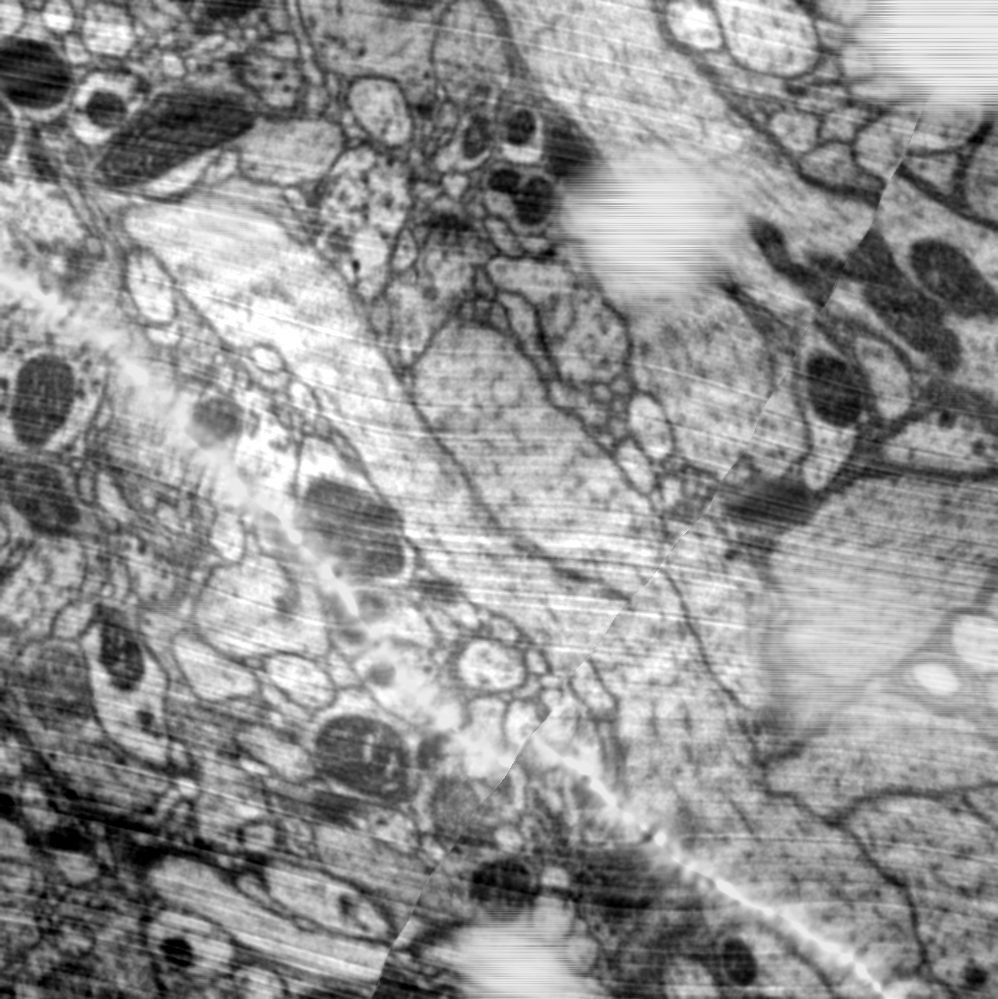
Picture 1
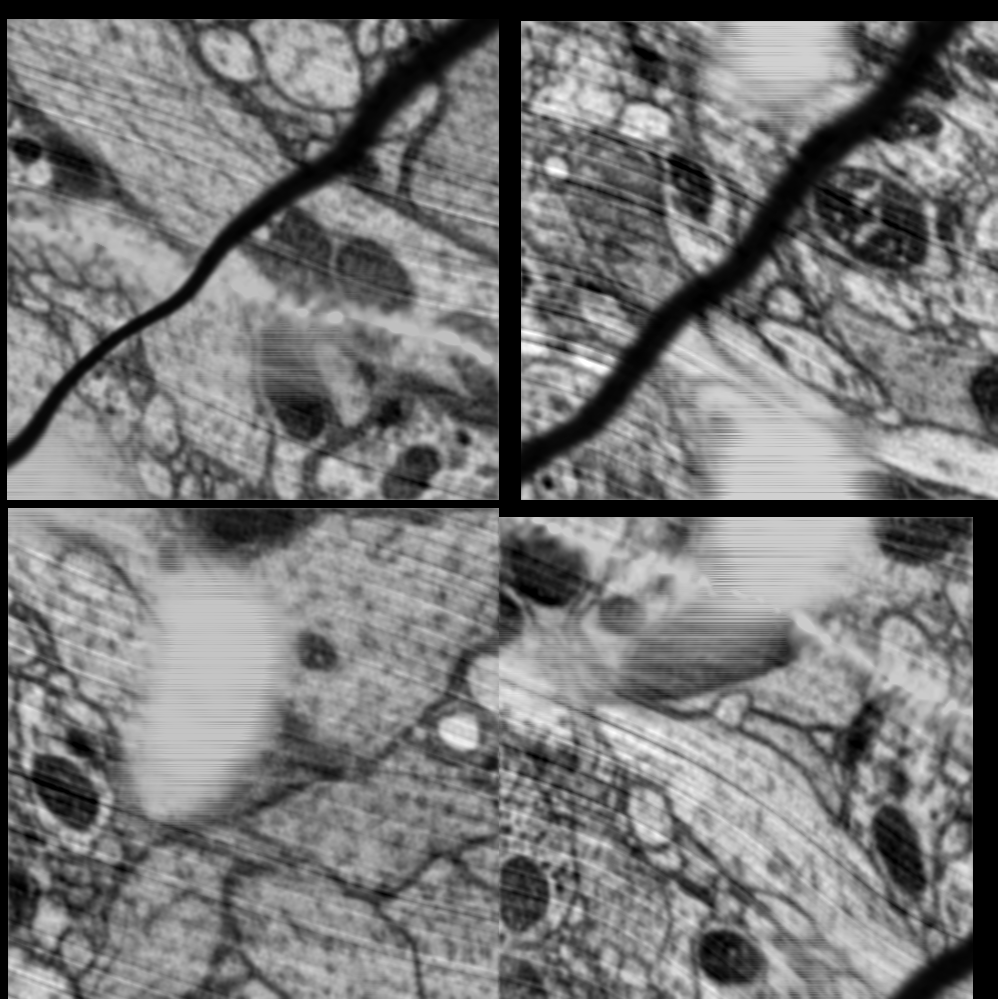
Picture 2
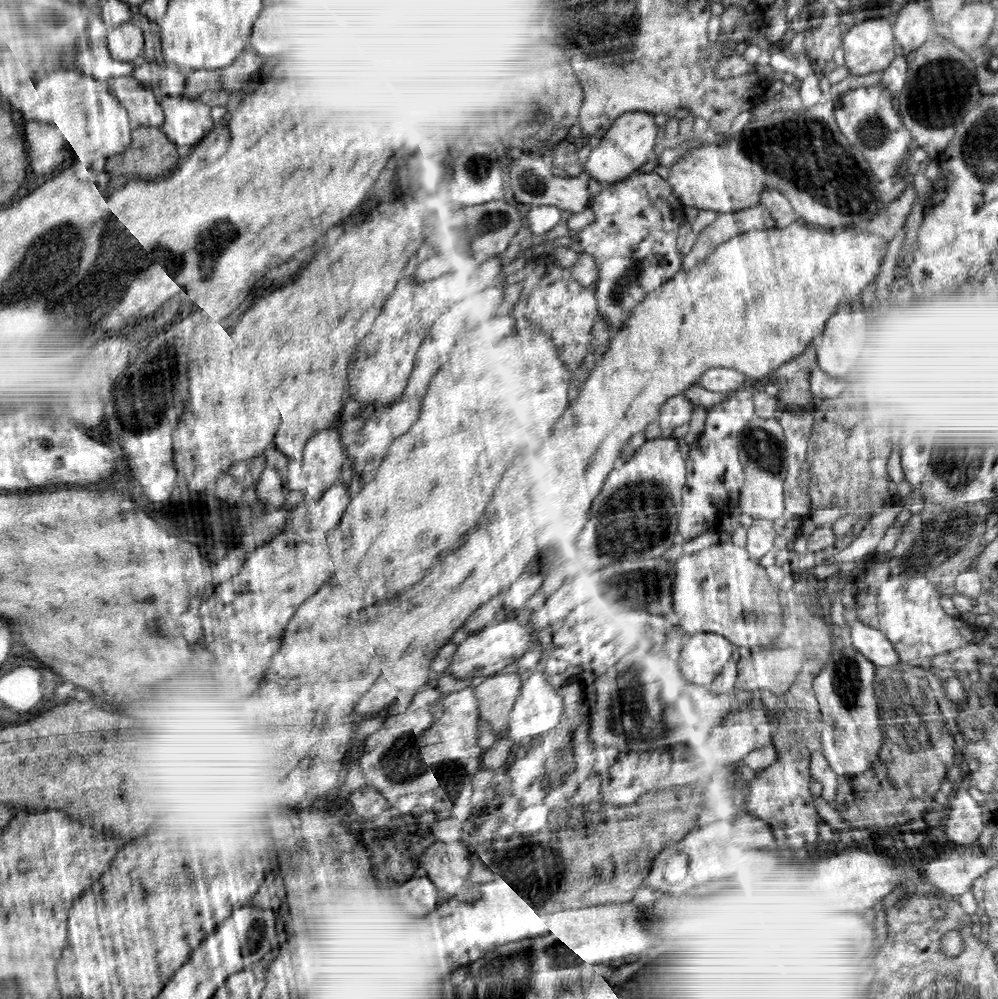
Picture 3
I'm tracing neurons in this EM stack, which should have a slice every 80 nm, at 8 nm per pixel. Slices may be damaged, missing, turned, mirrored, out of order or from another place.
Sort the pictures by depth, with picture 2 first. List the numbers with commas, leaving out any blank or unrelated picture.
2, 3, 1

